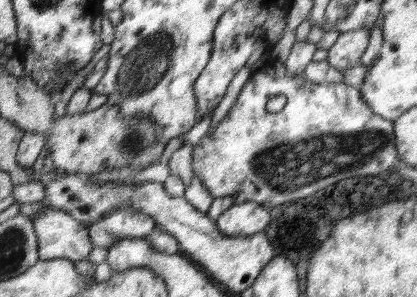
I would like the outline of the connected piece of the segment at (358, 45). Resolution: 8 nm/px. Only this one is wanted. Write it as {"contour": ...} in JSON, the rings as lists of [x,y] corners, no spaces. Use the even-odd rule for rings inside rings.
{"contour":[[[364,28],[350,30],[339,35],[333,46],[327,50],[327,62],[338,71],[356,67],[369,45],[373,32]]]}

